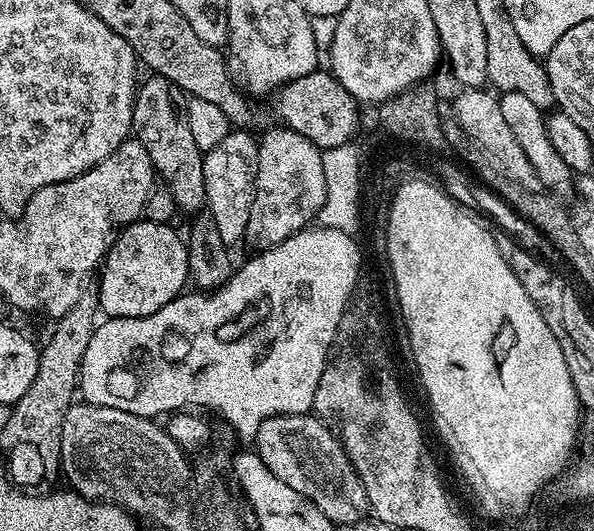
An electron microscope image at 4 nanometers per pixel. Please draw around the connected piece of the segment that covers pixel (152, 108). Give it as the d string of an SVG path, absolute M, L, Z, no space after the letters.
M150 74L149 80L142 82L133 98L133 129L132 134L147 149L147 157L151 157L151 165L159 176L160 182L169 188L171 197L175 197L178 212L196 213L206 206L205 182L203 181L204 154L195 145L195 137L187 121L187 96L171 81L161 75Z

